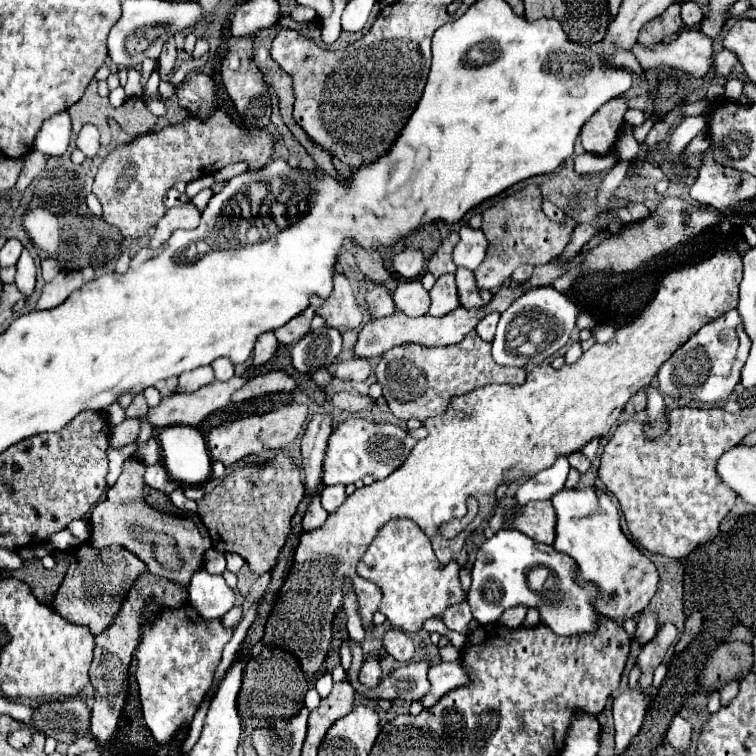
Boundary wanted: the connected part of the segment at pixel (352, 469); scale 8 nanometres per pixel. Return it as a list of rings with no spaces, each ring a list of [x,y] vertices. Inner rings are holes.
[[[348,418],[346,422],[334,428],[328,440],[328,448],[326,448],[326,456],[322,464],[322,470],[324,470],[322,480],[328,486],[354,484],[356,480],[362,480],[364,476],[372,474],[370,464],[402,464],[408,458],[414,444],[416,440],[406,430],[394,424],[386,424],[386,422],[374,424],[364,418]]]

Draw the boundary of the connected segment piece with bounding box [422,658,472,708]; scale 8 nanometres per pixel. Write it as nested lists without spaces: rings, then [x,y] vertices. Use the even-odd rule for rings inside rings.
[[[458,658],[454,662],[434,664],[430,668],[430,672],[428,672],[428,680],[432,680],[432,690],[422,700],[424,708],[434,706],[450,690],[456,690],[456,688],[472,684],[472,678],[468,676],[468,670],[462,666],[462,658]]]

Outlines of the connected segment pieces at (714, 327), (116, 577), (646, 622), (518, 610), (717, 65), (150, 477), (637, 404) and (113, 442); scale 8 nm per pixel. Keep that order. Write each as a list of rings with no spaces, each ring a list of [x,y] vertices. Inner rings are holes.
[[[736,310],[722,314],[720,318],[704,324],[686,344],[682,344],[670,360],[658,370],[658,390],[670,398],[686,398],[704,404],[716,404],[728,400],[734,386],[740,382],[740,370],[750,350],[750,338],[744,332],[742,320]]]
[[[84,544],[84,558],[72,554],[72,566],[68,568],[64,584],[60,584],[54,598],[54,610],[64,620],[86,626],[92,634],[100,634],[112,622],[112,616],[116,616],[120,600],[124,600],[124,592],[128,592],[132,580],[136,580],[144,568],[144,562],[120,544],[108,548],[94,548],[92,544]]]
[[[642,614],[638,618],[638,624],[636,624],[636,634],[632,638],[632,644],[638,644],[638,646],[644,646],[646,642],[650,642],[654,638],[658,630],[658,624],[656,624],[656,614]]]
[[[516,606],[516,608],[504,610],[504,614],[500,616],[498,622],[502,626],[506,626],[506,628],[518,628],[524,622],[524,616],[526,616],[526,608],[524,606]]]
[[[722,50],[720,54],[714,56],[714,72],[716,72],[718,76],[728,76],[736,64],[738,64],[736,54],[732,54],[732,52],[728,52],[728,50]]]
[[[152,464],[146,468],[146,474],[144,474],[144,480],[148,486],[152,488],[158,488],[160,492],[166,492],[170,494],[172,490],[180,488],[180,484],[172,484],[172,480],[168,480],[168,474],[164,472],[164,466],[162,464]]]
[[[640,390],[640,392],[636,392],[636,394],[628,400],[626,412],[642,412],[644,408],[646,408],[646,392]]]
[[[126,418],[108,432],[108,446],[120,448],[136,441],[140,431],[140,418]]]

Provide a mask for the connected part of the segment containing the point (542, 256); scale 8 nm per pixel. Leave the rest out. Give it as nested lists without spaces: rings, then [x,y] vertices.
[[[522,188],[510,196],[500,198],[482,212],[482,232],[490,240],[492,248],[486,260],[474,272],[476,286],[482,290],[492,290],[502,286],[520,264],[532,266],[548,264],[554,256],[558,256],[566,248],[574,226],[576,226],[574,218],[558,224],[552,222],[542,212],[542,196],[538,196],[538,188]]]

